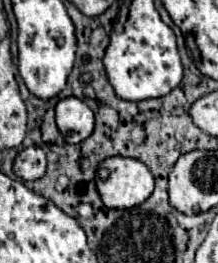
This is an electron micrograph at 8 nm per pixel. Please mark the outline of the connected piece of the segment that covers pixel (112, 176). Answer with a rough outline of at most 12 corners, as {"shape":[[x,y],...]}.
{"shape":[[109,157],[97,191],[109,209],[131,209],[153,193],[145,163]]}

